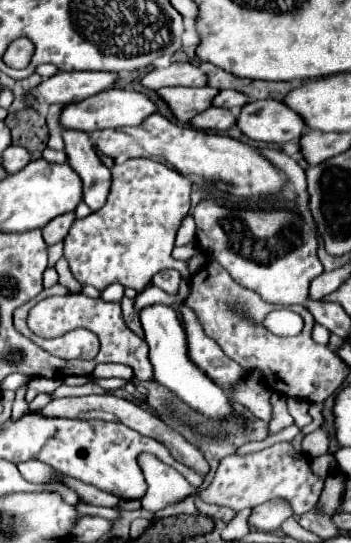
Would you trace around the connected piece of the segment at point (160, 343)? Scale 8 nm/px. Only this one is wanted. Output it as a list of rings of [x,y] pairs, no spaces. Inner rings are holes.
[[[149,305],[139,311],[141,325],[145,329],[145,341],[149,343],[149,359],[153,363],[153,373],[155,381],[177,393],[191,409],[195,409],[199,415],[207,419],[223,419],[227,417],[233,409],[229,405],[227,393],[213,385],[191,361],[187,355],[187,345],[185,345],[185,331],[177,319],[177,313],[169,305]]]

